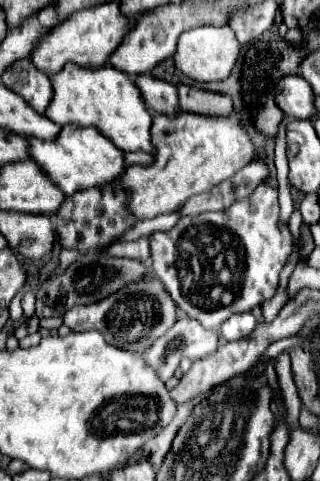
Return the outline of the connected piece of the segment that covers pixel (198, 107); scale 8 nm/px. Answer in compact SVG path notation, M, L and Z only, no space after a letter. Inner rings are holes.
M178 83L178 99L180 107L190 113L202 115L230 115L232 113L232 97L222 93L212 93L206 89L190 87Z

